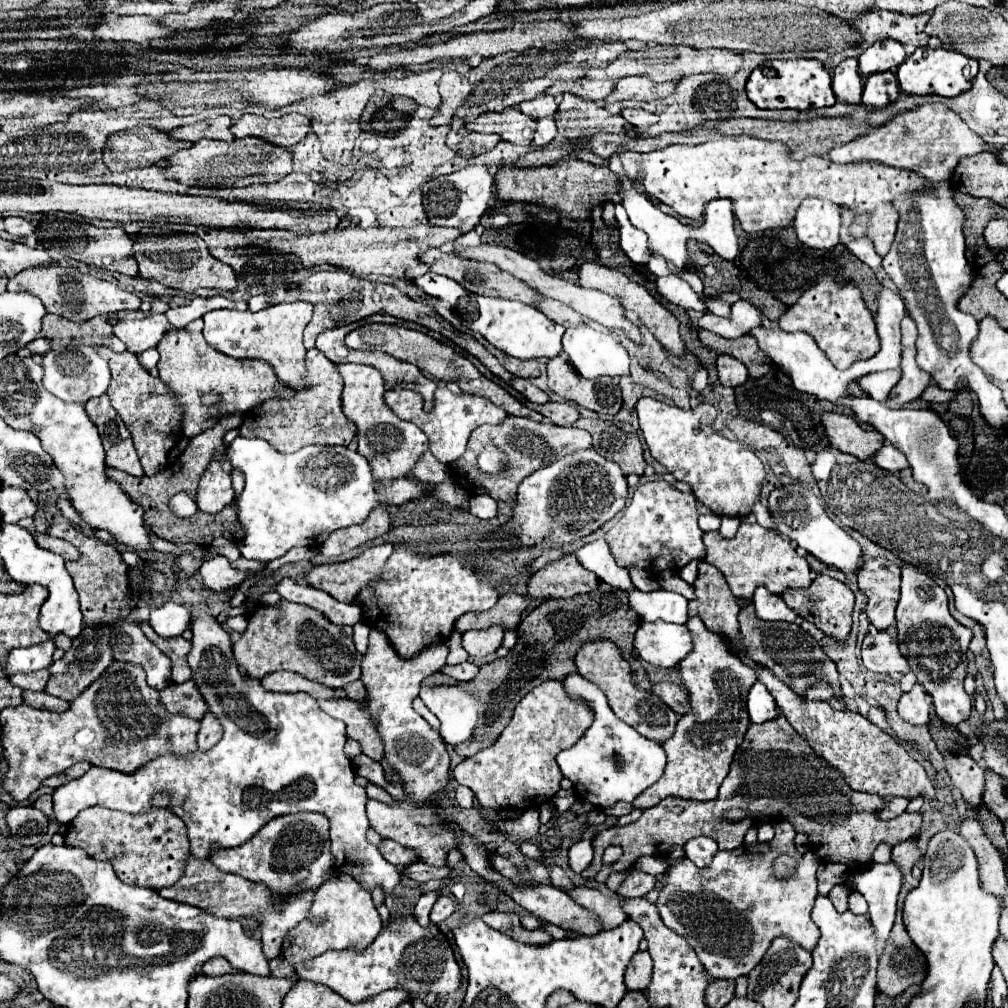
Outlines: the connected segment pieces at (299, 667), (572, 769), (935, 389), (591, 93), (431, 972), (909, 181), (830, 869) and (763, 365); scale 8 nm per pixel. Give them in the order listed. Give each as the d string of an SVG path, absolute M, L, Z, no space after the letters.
M282 598L278 604L256 604L248 614L246 632L234 642L234 658L250 678L262 678L276 670L290 670L318 684L342 688L360 678L362 654L354 646L352 626L334 624L320 610Z
M578 673L569 674L563 682L568 694L590 704L594 722L572 748L566 748L556 756L562 776L574 782L574 790L582 800L634 800L662 776L666 764L662 746L618 720L610 710L605 694L594 683Z
M930 384L930 386L924 390L922 400L926 400L926 402L950 402L950 400L954 400L956 396L958 396L958 392L954 392L954 390L942 390L940 386Z
M578 78L578 80L560 80L554 86L550 86L546 90L546 94L550 96L558 96L564 92L572 92L576 96L588 98L588 100L604 100L612 90L614 90L614 80L586 80L586 78Z
M412 910L398 912L392 920L400 922L382 930L376 940L360 954L352 950L330 950L310 962L298 964L296 970L300 978L324 984L336 994L344 996L348 1002L362 1002L390 988L402 988L416 994L450 994L458 990L462 978L460 966L456 964L454 952L438 926L432 924L422 928L414 920Z
M724 136L718 140L708 140L702 144L670 144L662 150L654 152L620 152L622 168L628 178L640 182L650 198L660 200L676 210L676 214L698 220L704 214L704 208L714 198L728 198L734 206L734 216L740 220L746 232L762 232L768 228L784 228L794 222L796 208L808 196L830 200L838 206L850 208L856 212L870 212L870 228L868 238L874 242L874 248L880 256L890 250L896 232L898 214L892 208L892 200L904 192L920 192L926 190L926 180L916 176L904 168L890 168L878 162L858 162L858 164L836 164L822 156L806 156L802 160L794 160L792 152L786 144L770 142L770 140L754 140L752 136Z
M820 864L818 868L818 892L828 894L836 884L842 884L846 876L844 864Z
M698 330L698 338L706 348L710 348L718 354L730 354L732 358L740 360L748 368L752 378L760 378L772 368L772 360L766 356L766 352L762 352L758 348L758 342L754 340L752 334L746 334L744 338L728 340L714 332Z

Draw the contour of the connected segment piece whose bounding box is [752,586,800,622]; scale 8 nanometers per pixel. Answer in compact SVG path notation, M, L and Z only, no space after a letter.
M756 588L754 596L752 596L752 604L756 608L756 616L760 620L768 620L768 622L798 622L798 614L794 610L790 610L784 600L772 592L768 592L766 588Z

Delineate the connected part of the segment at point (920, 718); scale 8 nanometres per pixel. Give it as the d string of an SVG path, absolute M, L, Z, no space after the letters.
M916 684L910 692L902 694L898 702L898 714L908 724L928 724L930 722L930 704L920 684Z

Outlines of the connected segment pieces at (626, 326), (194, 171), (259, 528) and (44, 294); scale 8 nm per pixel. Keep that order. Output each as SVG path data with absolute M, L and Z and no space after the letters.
M480 244L480 246L476 246L476 248L466 248L466 250L454 250L454 248L446 248L446 250L450 250L452 254L458 254L458 256L468 256L468 258L472 258L472 260L496 264L498 268L510 272L512 276L516 276L518 280L522 280L524 284L528 284L528 286L534 288L536 292L540 292L540 294L544 294L544 296L548 296L548 298L560 300L562 304L570 306L572 310L576 310L576 312L580 312L580 314L584 314L584 316L588 316L588 318L592 318L594 322L598 322L598 324L602 324L602 326L606 326L606 328L624 330L624 332L630 336L630 340L634 340L636 344L640 344L640 340L642 340L638 328L634 328L630 322L624 320L624 310L622 310L622 306L620 306L620 302L618 302L616 298L612 298L612 296L608 296L608 294L602 294L602 292L598 292L598 290L582 288L580 284L572 284L572 282L568 282L568 280L564 280L564 278L560 278L560 276L548 274L548 272L544 272L544 270L538 266L536 260L532 260L530 256L526 256L526 254L518 252L518 250L512 250L512 248L508 248L508 246L496 246L496 244Z
M236 138L234 142L224 140L198 140L192 148L180 150L170 156L170 164L166 168L166 178L180 180L186 186L218 186L218 188L240 188L262 182L278 182L286 174L292 172L292 152L288 148L278 148L274 144L266 144L264 140L252 138Z
M236 438L228 446L228 462L234 470L244 474L244 490L234 500L238 510L238 524L244 532L238 548L246 560L270 562L282 558L294 546L320 546L334 530L360 524L368 512L378 504L400 506L404 500L414 500L416 494L424 496L424 488L412 480L385 480L376 482L370 474L368 462L346 446L306 446L294 454L282 454L260 438Z
M48 264L42 268L26 268L26 272L18 272L18 276L10 278L8 288L10 290L28 290L28 292L36 294L48 312L64 316L68 320L76 320L76 322L94 318L98 314L140 308L140 298L136 294L122 290L116 284L110 284L106 280L94 278L90 274L82 274L78 268L60 266L60 264Z

